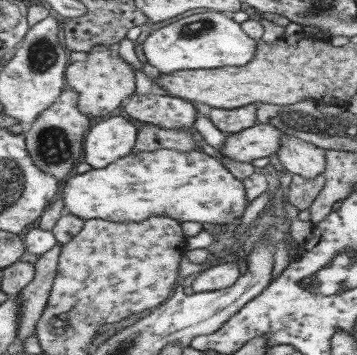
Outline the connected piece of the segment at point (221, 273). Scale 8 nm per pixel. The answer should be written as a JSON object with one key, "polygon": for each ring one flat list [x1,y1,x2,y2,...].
{"polygon":[[222,263,196,273,190,287,196,293,220,290,231,286,238,276,240,273,235,263]]}

